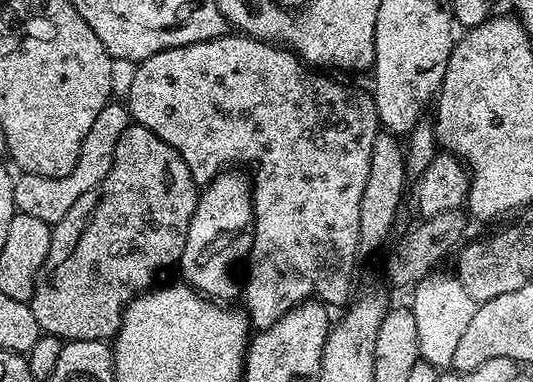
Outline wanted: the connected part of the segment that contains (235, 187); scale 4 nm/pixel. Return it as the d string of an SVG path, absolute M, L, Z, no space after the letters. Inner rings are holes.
M232 167L218 173L200 192L199 202L193 211L193 223L189 223L189 235L185 235L185 251L177 266L183 272L182 280L197 293L216 303L231 303L235 296L240 296L241 285L235 282L235 268L242 266L251 253L251 244L255 234L255 199L253 182L246 172Z

